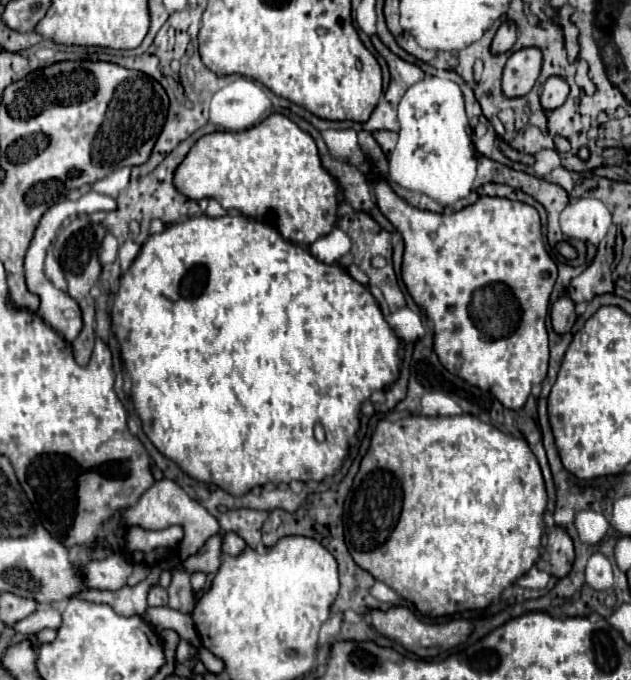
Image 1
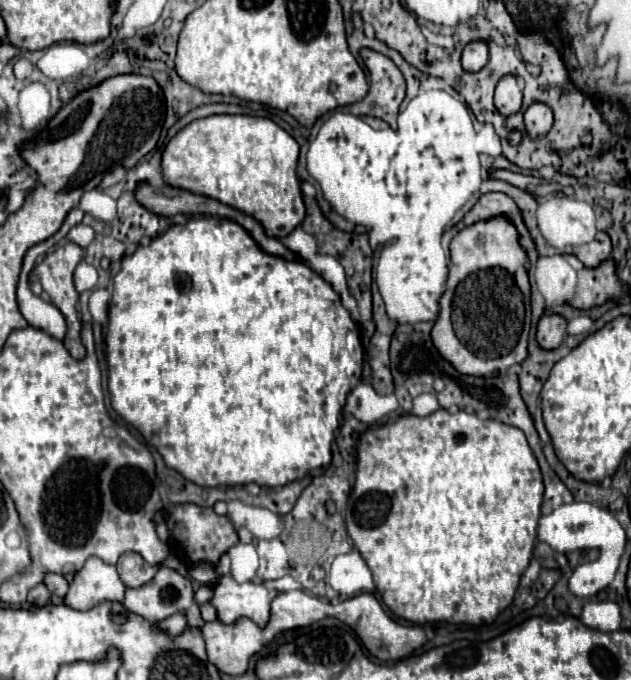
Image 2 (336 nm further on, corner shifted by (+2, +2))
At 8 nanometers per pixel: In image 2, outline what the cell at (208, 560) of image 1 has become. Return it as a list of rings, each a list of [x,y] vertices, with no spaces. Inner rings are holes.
[[[167,566],[159,568],[157,576],[149,584],[143,584],[141,588],[127,588],[123,606],[129,612],[139,614],[139,616],[143,616],[149,622],[161,622],[167,616],[171,616],[171,614],[175,614],[179,610],[185,610],[189,628],[201,628],[201,624],[205,624],[203,618],[201,618],[201,614],[199,614],[199,610],[197,610],[197,604],[193,600],[193,584],[191,584],[191,580],[185,578],[185,576],[181,576],[177,570],[167,568]]]

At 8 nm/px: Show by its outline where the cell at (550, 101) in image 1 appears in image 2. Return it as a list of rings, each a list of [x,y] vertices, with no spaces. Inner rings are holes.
[[[543,102],[531,104],[525,110],[525,126],[527,126],[529,136],[547,134],[549,128],[553,126],[553,110],[547,104],[543,104]]]

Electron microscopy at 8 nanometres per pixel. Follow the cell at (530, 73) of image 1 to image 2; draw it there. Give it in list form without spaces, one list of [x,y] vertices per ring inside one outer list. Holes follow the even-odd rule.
[[[505,74],[495,88],[495,106],[503,116],[511,116],[515,112],[521,110],[521,100],[523,100],[523,92],[519,86],[517,76],[513,74]]]

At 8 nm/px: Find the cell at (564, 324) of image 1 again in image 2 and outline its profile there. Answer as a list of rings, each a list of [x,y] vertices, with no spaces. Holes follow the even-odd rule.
[[[543,314],[543,318],[539,320],[539,326],[537,326],[537,340],[539,340],[539,346],[545,348],[545,350],[553,350],[557,348],[563,338],[565,338],[565,328],[567,328],[567,320],[559,314]]]

